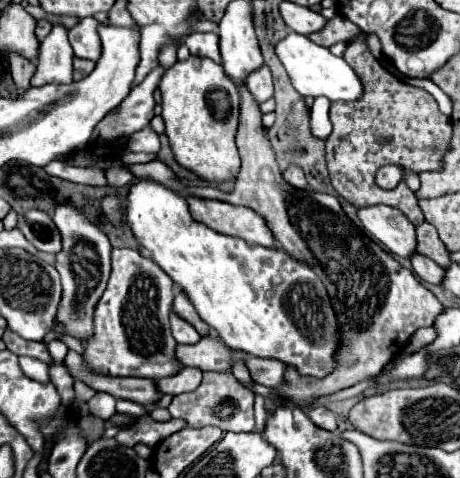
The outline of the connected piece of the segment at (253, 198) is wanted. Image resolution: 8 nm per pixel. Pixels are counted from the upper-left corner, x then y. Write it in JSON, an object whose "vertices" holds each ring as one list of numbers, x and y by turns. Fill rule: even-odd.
{"vertices":[[241,85,239,95,241,95,241,115,239,115,239,131,237,131,237,149,239,149,239,155,241,155,241,171,237,175,235,189,231,193,223,193,217,187,211,186,184,186,174,172,159,160,149,163,126,164,126,168,135,177,151,177,151,179,161,182,184,197,195,196,205,199,223,199,223,201,233,203,233,205,243,205,243,207,255,209,259,215,263,215,267,219,271,231,275,233,275,239,277,239,279,247,285,249,297,261,309,265,321,277,321,281,327,287,329,299,333,303,333,311,337,313,337,327,339,327,337,369,333,369,333,373,327,373,323,379,301,377,301,373,297,373,297,369,287,369,285,371,287,385,279,387,279,393,285,395,285,399,291,401,293,405,303,407,303,405,313,403,321,395,335,393,335,391,351,387,351,385,355,385,355,383,359,383,359,381,363,381,367,377,377,375,391,359,401,355,403,345,409,341,409,337,419,327,433,325,435,317,443,311,443,305,437,301,437,297,421,281,417,281,413,271,401,267,387,251,383,251,369,235,363,233,363,229,359,229,345,215,345,211,341,209,341,203,339,203,339,199,335,195,315,193,309,187,307,189,293,189,293,185,289,185,283,179,281,169,279,169,277,159,275,159,275,153,273,153,273,147,269,145,269,137,265,137,267,129,261,125,261,117,263,117,261,107,253,105,253,97,249,97,247,85]]}

